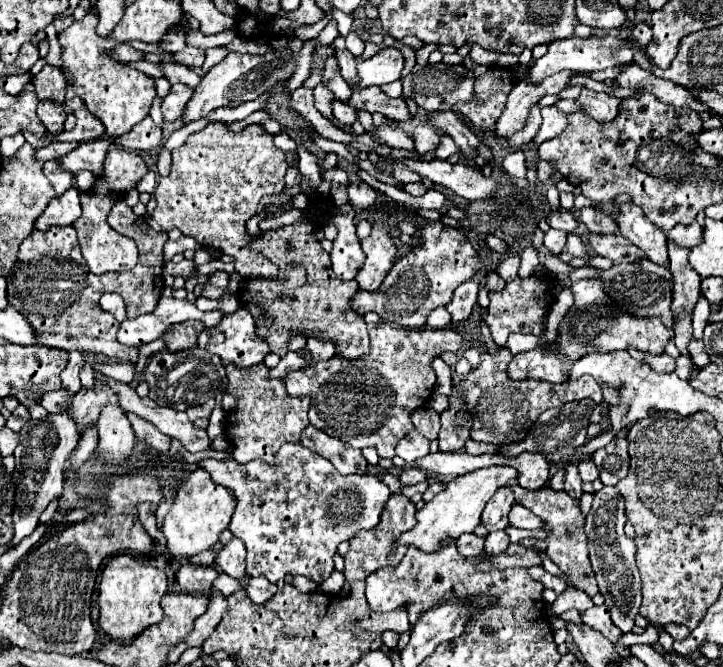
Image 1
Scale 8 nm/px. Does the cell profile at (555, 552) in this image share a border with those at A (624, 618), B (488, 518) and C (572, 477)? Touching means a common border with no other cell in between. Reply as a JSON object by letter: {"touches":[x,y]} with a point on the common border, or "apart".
{"A":{"touches":[589,556]},"B":{"touches":[512,494]},"C":{"touches":[570,495]}}

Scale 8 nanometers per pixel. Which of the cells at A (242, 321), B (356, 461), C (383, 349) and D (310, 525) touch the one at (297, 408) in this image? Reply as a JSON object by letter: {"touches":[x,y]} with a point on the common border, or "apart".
{"A":{"touches":[243,367]},"B":{"touches":[301,433]},"C":{"touches":[299,395]},"D":{"touches":[262,459]}}

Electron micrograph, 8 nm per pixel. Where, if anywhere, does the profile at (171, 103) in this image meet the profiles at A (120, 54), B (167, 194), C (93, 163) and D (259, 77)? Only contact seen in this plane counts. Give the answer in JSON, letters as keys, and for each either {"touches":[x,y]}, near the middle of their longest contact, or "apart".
{"A":"apart","B":"apart","C":"apart","D":{"touches":[187,103]}}

